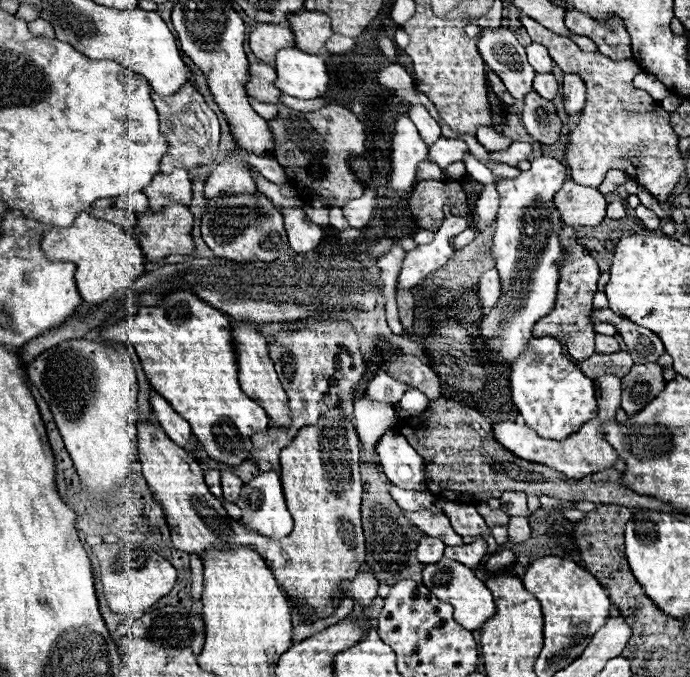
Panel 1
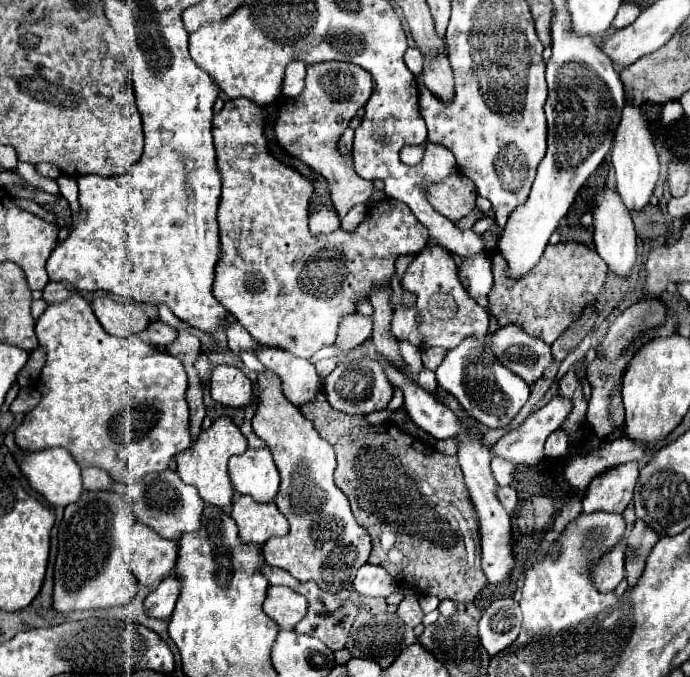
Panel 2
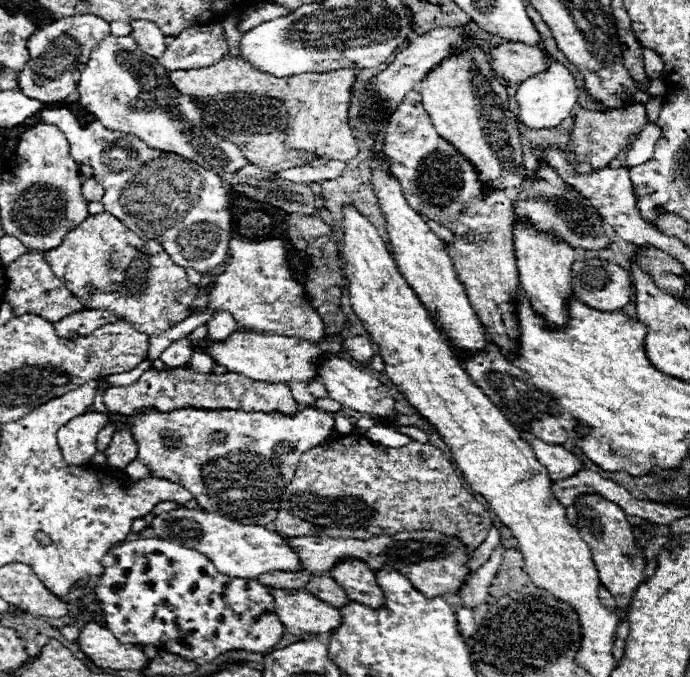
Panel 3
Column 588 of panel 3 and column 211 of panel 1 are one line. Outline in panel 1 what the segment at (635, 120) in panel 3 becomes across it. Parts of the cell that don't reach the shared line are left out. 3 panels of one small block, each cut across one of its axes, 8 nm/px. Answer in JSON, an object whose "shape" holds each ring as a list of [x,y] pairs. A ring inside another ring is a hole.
{"shape":[[[190,80],[182,86],[182,90],[174,92],[172,96],[158,96],[156,92],[150,92],[158,116],[160,116],[160,132],[168,142],[168,152],[162,158],[160,172],[170,174],[176,168],[192,170],[198,166],[208,166],[216,160],[218,154],[218,140],[220,140],[220,122],[216,114],[208,108],[202,94],[196,88],[196,82]]]}

